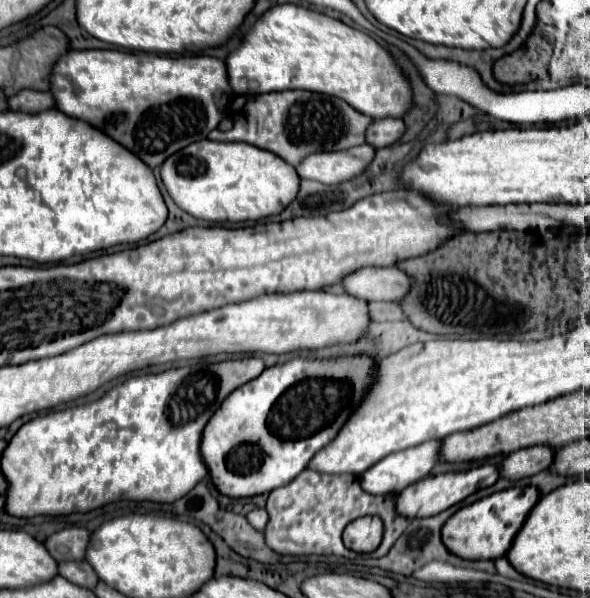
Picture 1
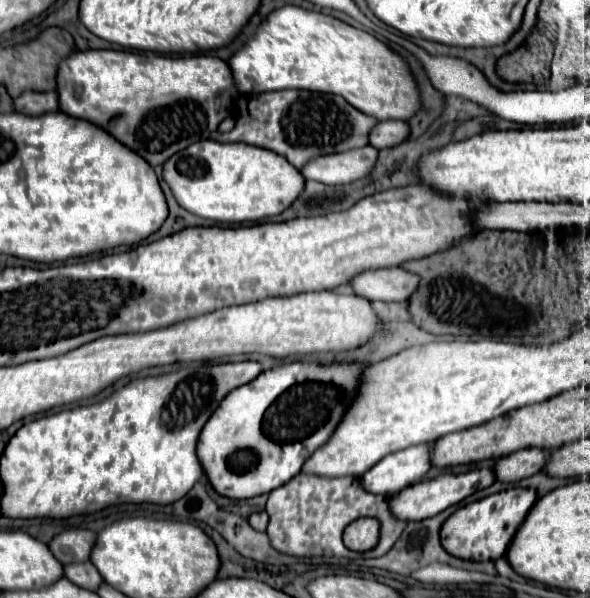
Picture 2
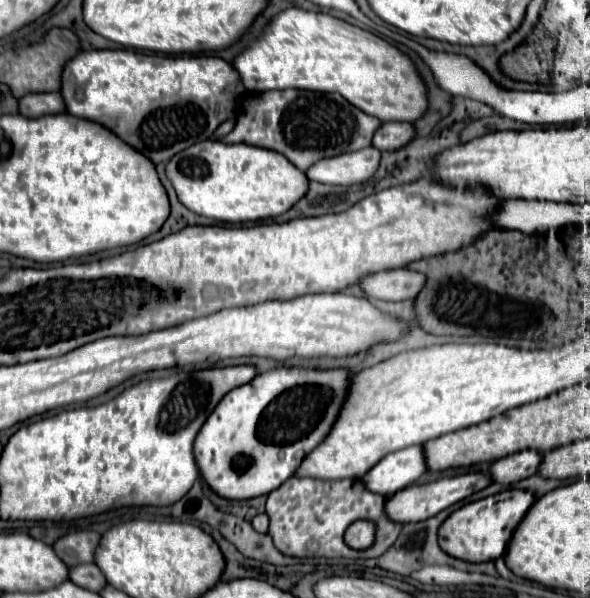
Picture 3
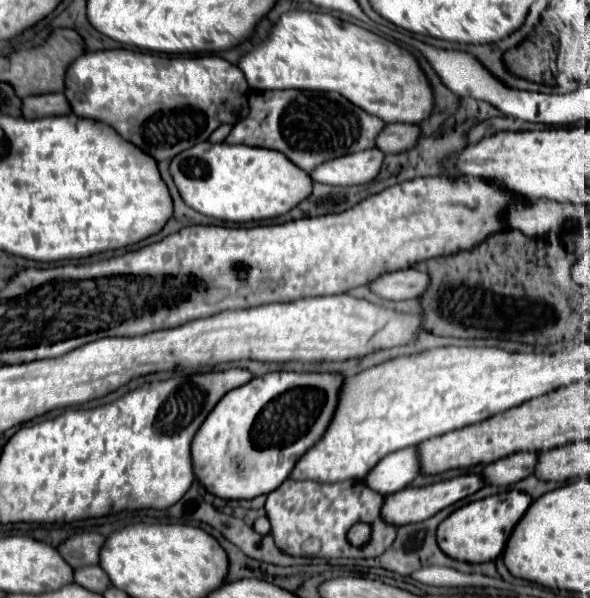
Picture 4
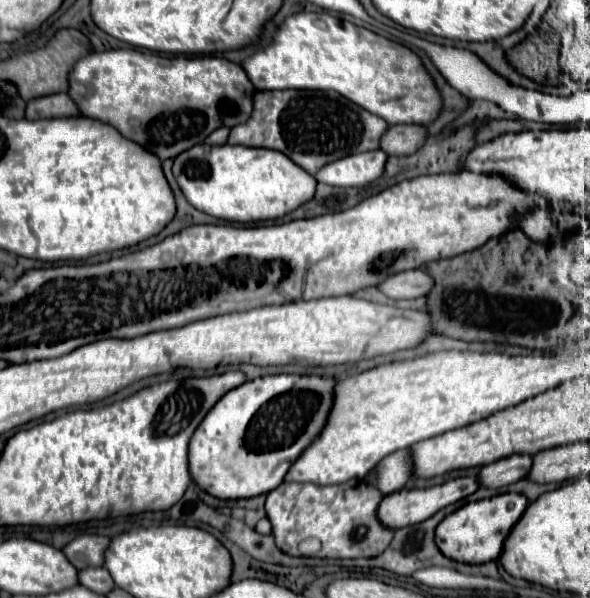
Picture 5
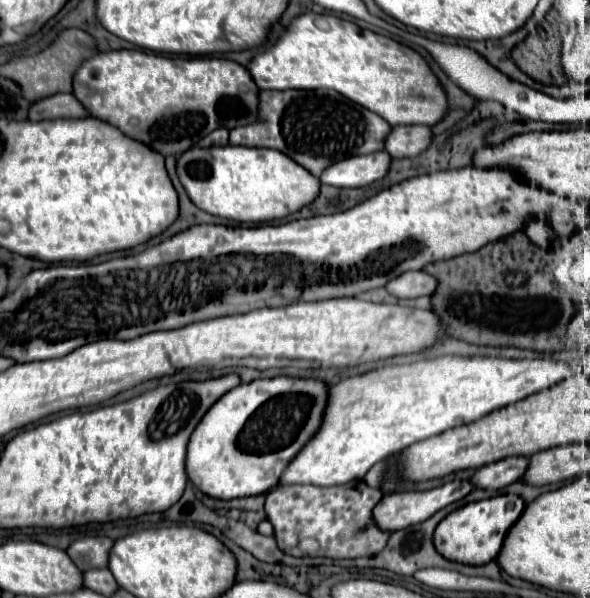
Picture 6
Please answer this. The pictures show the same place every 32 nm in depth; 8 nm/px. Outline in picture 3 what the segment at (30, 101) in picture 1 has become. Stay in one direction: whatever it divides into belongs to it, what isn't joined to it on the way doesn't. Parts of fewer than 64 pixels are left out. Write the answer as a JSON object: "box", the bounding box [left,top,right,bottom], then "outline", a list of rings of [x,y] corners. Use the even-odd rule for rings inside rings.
{"box":[20,92,66,118],"outline":[[[60,92],[50,94],[26,94],[20,98],[20,114],[26,118],[40,118],[44,114],[64,114],[66,104]]]}

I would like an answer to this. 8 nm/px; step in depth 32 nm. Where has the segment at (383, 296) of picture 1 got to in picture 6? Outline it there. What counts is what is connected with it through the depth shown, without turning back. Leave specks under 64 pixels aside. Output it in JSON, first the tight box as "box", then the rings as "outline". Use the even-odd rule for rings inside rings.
{"box":[386,270,436,298],"outline":[[[424,270],[418,272],[404,272],[402,276],[390,280],[386,284],[388,292],[396,298],[418,298],[418,296],[432,296],[436,290],[436,278]]]}

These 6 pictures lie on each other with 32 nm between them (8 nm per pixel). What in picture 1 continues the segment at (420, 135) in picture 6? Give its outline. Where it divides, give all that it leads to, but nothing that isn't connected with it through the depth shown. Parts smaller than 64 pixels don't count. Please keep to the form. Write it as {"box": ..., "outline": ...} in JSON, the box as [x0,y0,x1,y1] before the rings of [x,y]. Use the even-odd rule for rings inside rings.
{"box":[366,118,406,148],"outline":[[[384,118],[374,120],[374,124],[366,132],[366,142],[374,148],[384,148],[398,142],[406,132],[406,124],[400,118]]]}

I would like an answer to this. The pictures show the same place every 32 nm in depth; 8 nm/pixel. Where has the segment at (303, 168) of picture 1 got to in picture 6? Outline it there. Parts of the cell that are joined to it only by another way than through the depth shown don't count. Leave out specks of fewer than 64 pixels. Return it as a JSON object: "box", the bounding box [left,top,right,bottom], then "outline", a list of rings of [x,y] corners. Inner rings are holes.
{"box":[320,152,392,188],"outline":[[[388,152],[354,156],[326,168],[320,176],[320,182],[338,188],[364,188],[376,180],[382,180],[388,174],[390,162],[392,156],[388,156]]]}

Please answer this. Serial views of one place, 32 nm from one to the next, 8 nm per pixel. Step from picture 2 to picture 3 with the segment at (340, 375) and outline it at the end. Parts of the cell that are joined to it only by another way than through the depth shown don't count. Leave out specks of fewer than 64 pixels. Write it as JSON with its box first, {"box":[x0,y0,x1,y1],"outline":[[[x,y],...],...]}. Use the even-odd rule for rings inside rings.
{"box":[194,368,348,500],"outline":[[[276,368],[228,392],[196,436],[194,456],[202,480],[228,500],[270,494],[326,438],[344,404],[348,384],[346,370]]]}

